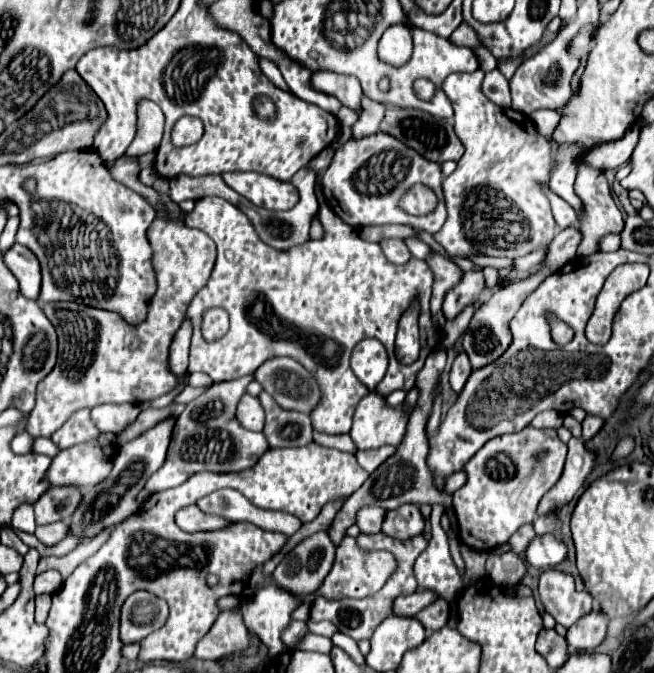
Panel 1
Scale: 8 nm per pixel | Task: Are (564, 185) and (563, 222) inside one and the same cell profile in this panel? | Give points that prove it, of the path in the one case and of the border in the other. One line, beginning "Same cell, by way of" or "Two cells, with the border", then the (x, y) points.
Two cells, with the border (548, 188), (554, 194), (560, 196), (560, 198), (566, 200), (579, 213)

